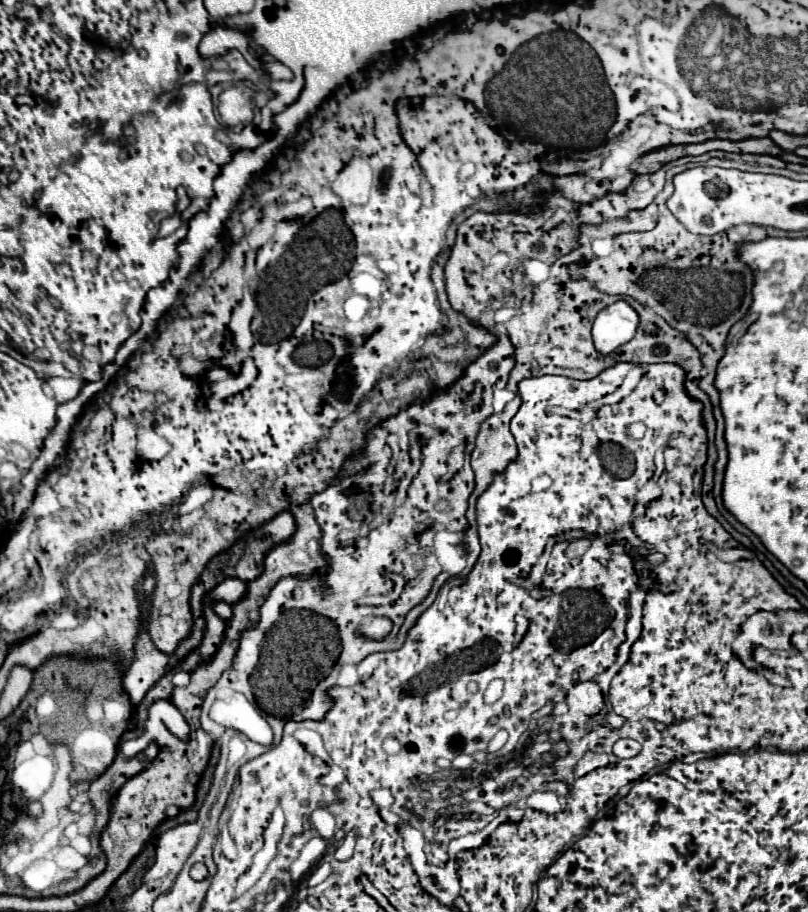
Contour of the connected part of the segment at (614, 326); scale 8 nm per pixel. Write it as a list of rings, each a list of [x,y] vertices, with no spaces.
[[[624,300],[598,312],[592,324],[592,340],[598,352],[609,355],[620,344],[628,342],[638,326],[638,314]]]

